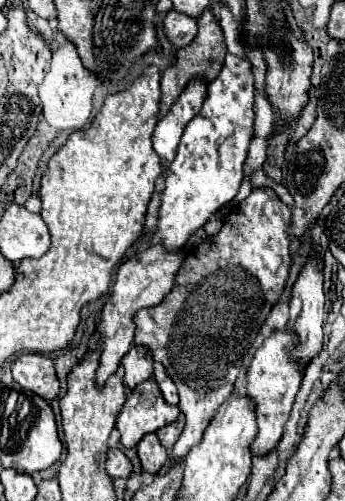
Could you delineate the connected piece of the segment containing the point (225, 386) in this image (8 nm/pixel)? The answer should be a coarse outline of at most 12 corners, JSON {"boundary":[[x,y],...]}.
{"boundary":[[255,187],[189,253],[135,343],[201,441],[291,267],[291,207]]}

